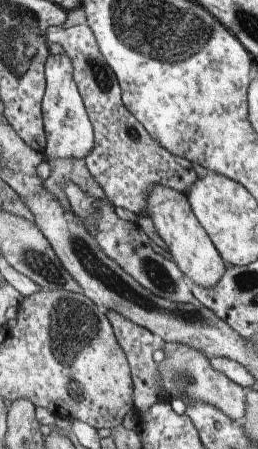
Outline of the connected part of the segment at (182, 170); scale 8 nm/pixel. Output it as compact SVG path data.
M80 24L71 28L50 26L45 38L47 43L60 43L66 57L72 61L74 82L82 97L94 133L94 147L86 155L90 174L102 187L106 197L115 208L126 209L138 216L147 217L146 199L154 185L166 185L179 193L186 194L190 185L198 179L192 163L179 160L168 149L154 141L146 129L124 106L121 88L110 65L100 53L94 32L90 26Z

